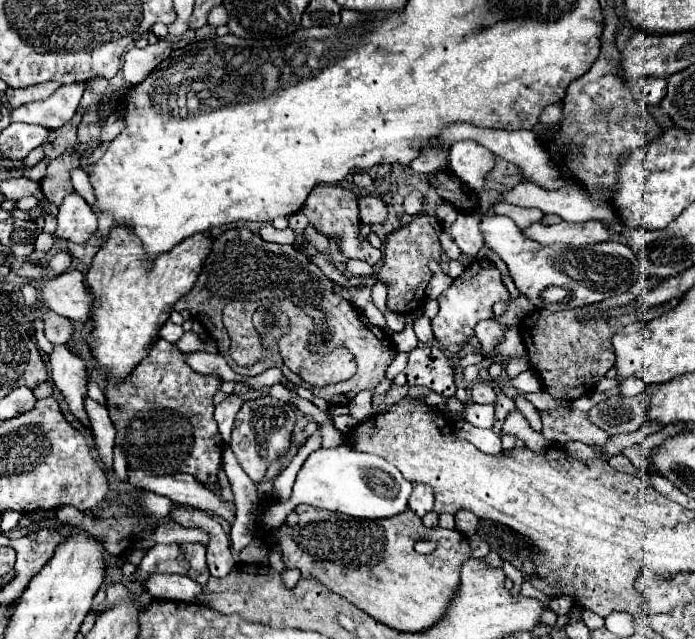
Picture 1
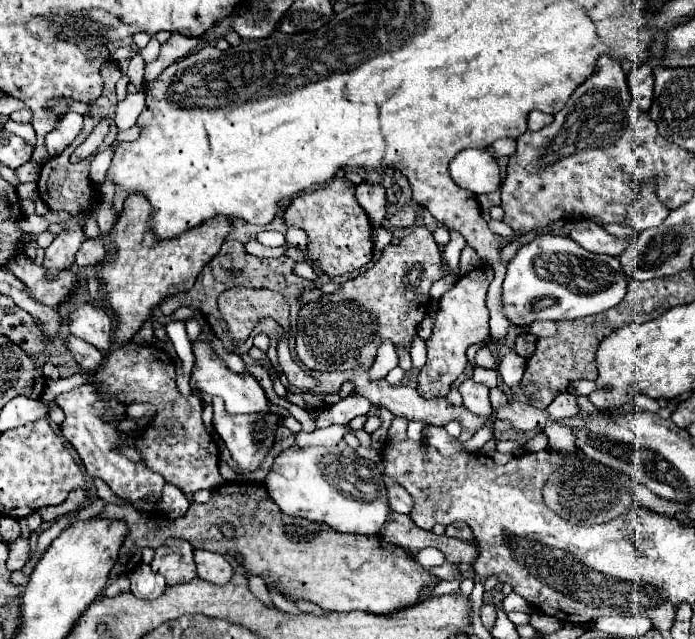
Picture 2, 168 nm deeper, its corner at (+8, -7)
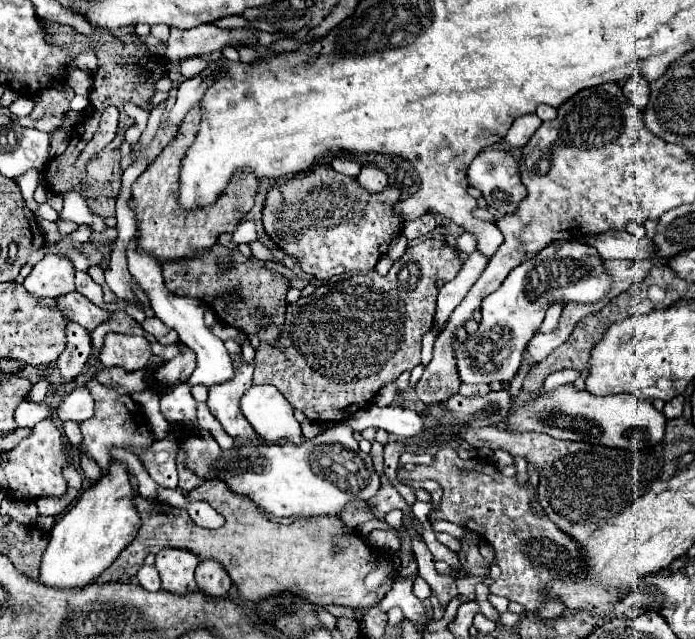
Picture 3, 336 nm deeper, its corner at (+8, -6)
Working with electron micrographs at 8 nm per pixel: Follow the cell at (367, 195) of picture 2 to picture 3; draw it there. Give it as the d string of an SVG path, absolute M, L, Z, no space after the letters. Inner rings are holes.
M373 166L361 168L361 174L357 176L357 180L359 180L361 188L367 190L369 194L377 194L387 188L387 174L381 172L379 168L373 168Z

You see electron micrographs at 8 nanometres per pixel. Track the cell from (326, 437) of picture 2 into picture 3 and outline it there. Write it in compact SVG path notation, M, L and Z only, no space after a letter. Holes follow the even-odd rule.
M367 404L365 408L359 408L351 418L345 420L345 424L349 424L357 432L361 432L369 426L383 428L383 430L399 436L399 438L417 436L425 430L423 418L417 416L415 410L401 408L401 406L379 408L375 404Z

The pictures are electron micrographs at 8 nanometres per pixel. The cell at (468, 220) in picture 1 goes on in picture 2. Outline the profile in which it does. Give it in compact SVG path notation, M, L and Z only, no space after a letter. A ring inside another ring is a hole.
M465 247L463 253L461 253L461 261L459 261L459 273L471 273L473 269L477 269L481 265L481 259L479 255L471 249L471 247Z

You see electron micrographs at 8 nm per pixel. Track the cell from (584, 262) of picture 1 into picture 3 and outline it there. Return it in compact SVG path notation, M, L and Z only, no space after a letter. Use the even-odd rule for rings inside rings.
M557 240L545 246L541 252L537 252L531 260L519 264L509 272L509 276L503 280L503 284L489 294L483 300L483 318L479 324L479 340L477 336L467 336L463 344L455 342L455 358L457 358L457 368L459 368L459 378L465 384L489 384L493 380L499 382L511 382L513 376L517 374L517 368L521 364L521 354L527 346L527 342L533 338L535 330L541 326L545 312L549 310L551 304L569 304L569 302L579 302L579 304L595 304L603 298L609 296L613 286L613 278L603 266L603 260L599 258L597 250L591 248L589 244L583 244L579 240Z

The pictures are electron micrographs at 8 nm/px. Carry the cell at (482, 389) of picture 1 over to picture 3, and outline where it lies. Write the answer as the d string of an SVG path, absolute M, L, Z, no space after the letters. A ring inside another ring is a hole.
M461 384L459 388L461 396L485 396L489 392L491 392L489 384Z

